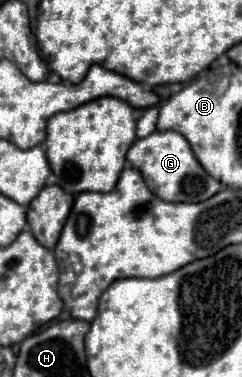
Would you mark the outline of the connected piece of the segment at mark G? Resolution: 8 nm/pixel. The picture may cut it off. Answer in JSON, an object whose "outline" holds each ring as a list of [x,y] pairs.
{"outline":[[[175,130],[153,132],[145,138],[135,140],[127,152],[127,162],[131,162],[131,166],[143,174],[147,188],[167,202],[203,202],[221,190],[219,180],[215,180],[201,168],[185,136]]]}

